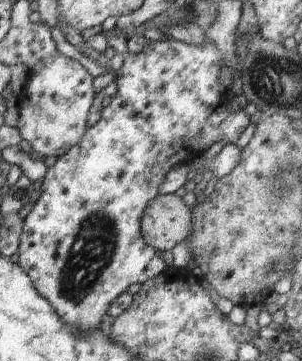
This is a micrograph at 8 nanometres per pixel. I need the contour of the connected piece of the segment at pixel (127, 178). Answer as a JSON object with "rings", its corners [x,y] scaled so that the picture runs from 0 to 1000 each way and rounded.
{"rings":[[[579,105],[550,111],[500,111],[460,147],[411,155],[401,188],[381,202],[377,224],[387,233],[384,258],[371,260],[368,283],[341,299],[334,327],[315,346],[285,357],[278,377],[238,410],[202,427],[175,463],[152,474],[132,518],[136,543],[113,562],[103,584],[73,618],[73,643],[56,701],[63,701],[63,740],[89,756],[113,784],[113,798],[179,850],[182,867],[205,881],[225,903],[245,903],[262,914],[328,914],[341,878],[358,867],[361,848],[421,806],[437,784],[480,784],[490,773],[536,759],[553,734],[536,712],[520,706],[520,693],[480,673],[467,651],[467,604],[487,568],[510,554],[526,535],[526,515],[546,501],[553,482],[593,452],[632,452],[639,440],[672,427],[712,393],[778,399],[798,380],[798,368],[828,343],[831,324],[811,305],[772,307],[758,294],[755,258],[735,255],[725,230],[725,194],[745,183],[732,139],[705,119],[702,108],[679,105],[666,125],[623,122]]]}

